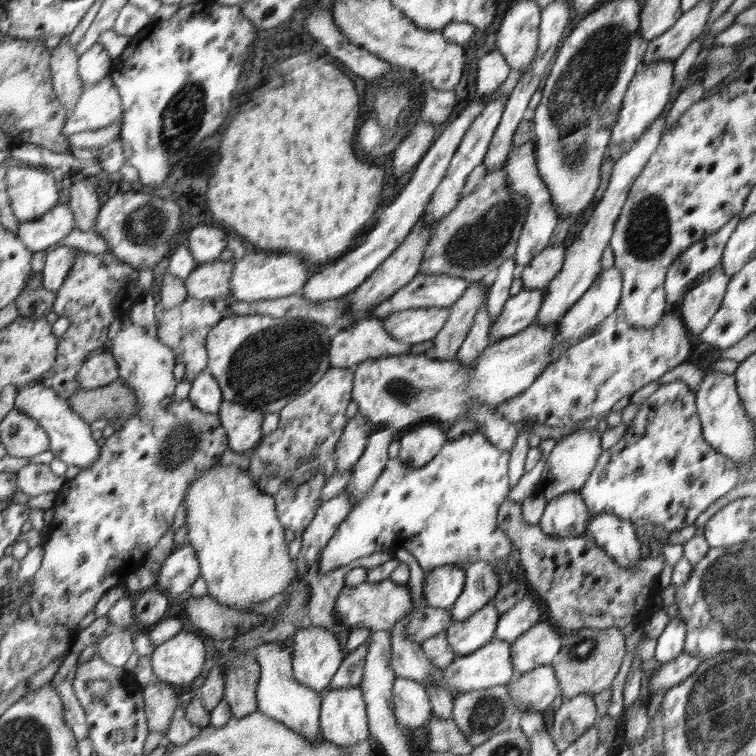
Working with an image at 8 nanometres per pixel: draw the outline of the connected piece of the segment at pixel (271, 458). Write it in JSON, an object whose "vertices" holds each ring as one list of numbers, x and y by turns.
{"vertices":[[353,367,329,368,323,374,323,378,318,380,310,390,302,395,298,394,283,405,282,410,279,411,278,426,268,436,263,436,252,449,248,473,255,478,260,490,275,498,279,521,284,528,304,531,319,511,323,489,338,468,336,450,338,450,339,439,342,438,343,428,350,422,345,412,348,403,353,399,354,376]]}

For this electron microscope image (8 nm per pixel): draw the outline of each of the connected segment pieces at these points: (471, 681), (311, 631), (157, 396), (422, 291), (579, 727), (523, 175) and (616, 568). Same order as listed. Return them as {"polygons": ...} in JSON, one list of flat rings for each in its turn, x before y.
{"polygons":[[[492,639,486,646,470,655,462,655,443,669,443,678,450,690,465,693,471,690,490,688,491,686,509,684,516,675,511,661,511,643,505,640]],[[300,628,294,636,294,675,302,683,323,692,346,658,342,641,326,628]],[[136,324,122,328,118,335,112,340,110,351,116,355,119,361,121,378,126,380,127,384,130,384,132,388,135,388,135,392,138,392,139,411,131,419,117,423,117,430,114,435,108,438,103,446,100,461,96,462,91,469,82,468,79,475,73,480,69,480,66,486,58,492,57,500,53,507,56,512,53,522,50,524,48,541,45,544,45,559,42,568,34,578,35,591,30,601,34,616,51,627,58,626,58,624,62,626,62,624,64,624,75,630,78,624,98,606,98,602,100,602,112,588,116,588,116,586,127,582,131,575,136,574,143,568,144,560,146,560,148,552,158,546,158,542,162,540,162,536,164,536,168,530,171,530,172,524,176,522,176,514,178,514,178,510,180,510,180,507,182,507,184,501,186,501,188,489,190,489,212,465,216,465,216,463,220,462,220,456,222,456,224,450,228,448,229,440,226,440,227,429,223,427,217,414,204,412,203,409,196,404,196,401,190,398,179,402,174,400,176,388,178,388,178,380,176,380,176,376,174,376,174,368,176,368,176,364,179,363,179,356,171,345,166,344,158,336,156,331,148,330,145,326,138,326]],[[418,274,406,286,375,306,368,316,384,320,394,312,402,312,410,308,450,308,470,284,465,278]],[[583,693,564,700,554,713,551,737,556,749,562,753,579,739,596,720,596,706,591,693]],[[527,141,520,147,514,147,509,152,507,161,502,170,507,173,507,186,513,193,523,194,529,200,531,204,530,210,527,212,527,222,523,226,523,231,520,233,518,250,515,251,515,260,520,265,520,272,522,268,526,268,528,264,531,264,531,260,535,258,544,248,550,246,552,235,555,232,555,228,558,226,559,214,556,212,555,203,551,197,551,191,547,187,547,183,543,180,543,177,539,175,538,158,535,156,534,141]],[[507,500,502,507,499,509,498,514,499,528,503,530,504,533,507,534,508,537,511,538,511,542,519,548,520,552,520,560,521,564,524,567,524,572,526,573,526,578,528,579,528,586,532,588,532,590,536,590,540,596,540,601,543,605,543,610,547,615,547,620,551,622,556,629,558,629,562,633,579,631,584,627,592,627,594,629,604,629,604,628,616,628,617,626,621,630,625,630,630,628,630,626,643,625,648,621,652,620,652,616,657,612,656,606,652,604,652,600,656,598,657,594,660,594,660,590,657,586,657,576,663,571,665,562,664,557,662,555,656,557,645,557,641,558,635,566,632,568,623,568,623,565,618,565,614,557,606,552,606,550,599,548,598,545,595,544,592,536,590,534,585,534,583,536,578,537,550,537,550,535,544,533,544,530,540,529,539,525,528,525,526,519,523,516,523,504,518,502,510,502]]]}

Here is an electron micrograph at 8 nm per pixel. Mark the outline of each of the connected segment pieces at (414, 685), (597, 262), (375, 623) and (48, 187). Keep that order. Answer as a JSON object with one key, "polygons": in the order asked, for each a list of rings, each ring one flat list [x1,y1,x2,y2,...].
{"polygons":[[[399,676,393,684,393,707,398,725,404,728,426,726,434,711,425,686,418,680]],[[664,112,663,115,660,116,660,120,652,123,650,128,646,128,646,132,636,139,636,142,626,154,623,154,613,162,608,187,606,187,604,195,594,205,594,211,587,224,580,230,580,234,576,236,573,242,567,242,562,269,546,286,546,298,543,299,543,306,539,308,539,314,535,318,535,322,539,325,547,325,554,321,558,322,566,314,566,311,580,300,580,297,592,286,596,276,602,271,601,258,603,250,609,245,612,238,616,219,626,202,633,182,647,165,651,154,659,145,659,140,662,139,667,112]],[[386,578,380,582,362,582,356,586,342,587,338,599,334,603,334,617,339,623,346,627,349,632,354,627,366,627,371,632,379,630,390,631,404,617,412,614,412,600,408,592,408,586,398,586,393,580]],[[13,160,8,162,8,166,9,193,12,197,16,216,21,219,21,222,38,220,59,205,61,184,56,181,57,173,54,173,53,169,40,165,23,164]]]}

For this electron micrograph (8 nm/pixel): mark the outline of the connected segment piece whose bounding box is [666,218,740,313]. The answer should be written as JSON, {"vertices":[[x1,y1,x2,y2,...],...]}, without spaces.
{"vertices":[[740,218,732,219,718,232,695,242,691,247,675,259,666,277,666,312,670,313,674,304,680,304,680,298,686,297,686,286,698,278,698,274,711,271,721,262,722,250,726,250,726,242,732,231,738,226]]}

